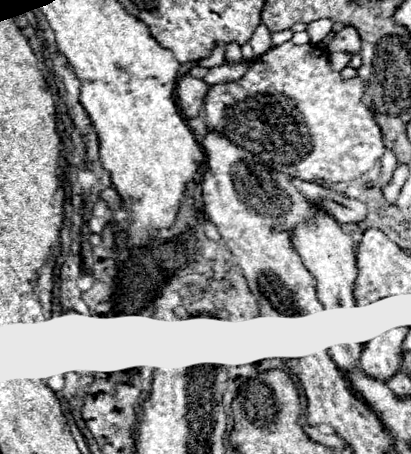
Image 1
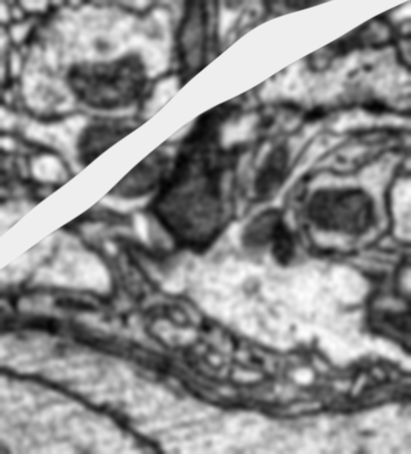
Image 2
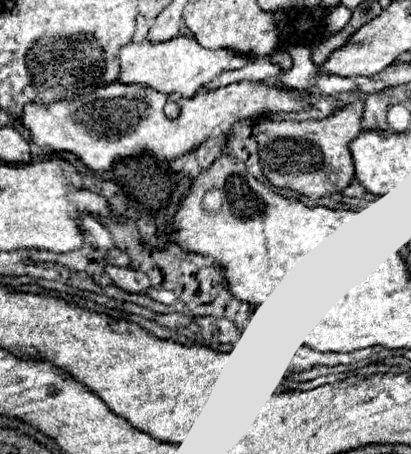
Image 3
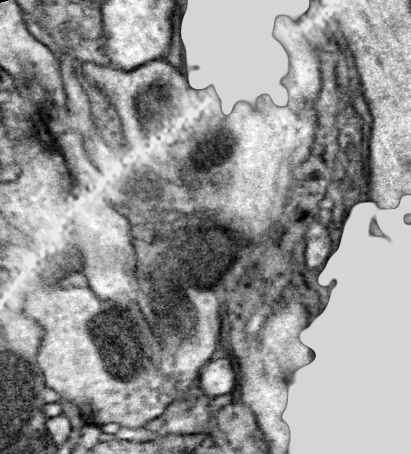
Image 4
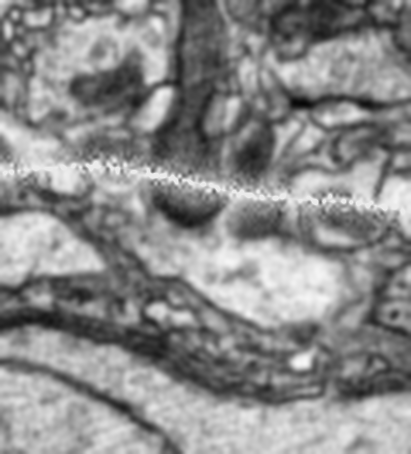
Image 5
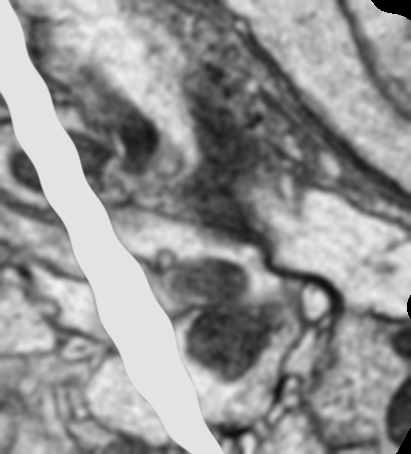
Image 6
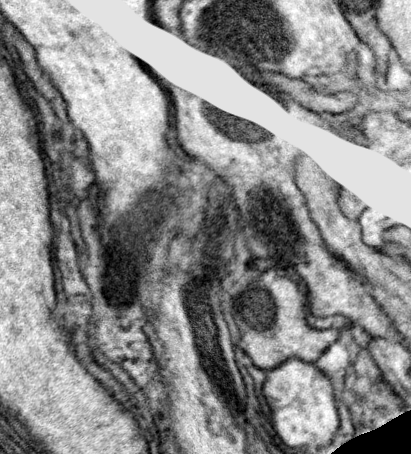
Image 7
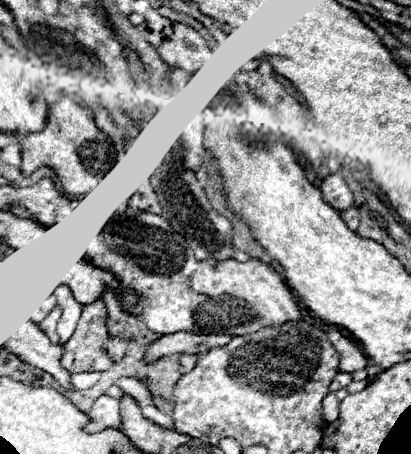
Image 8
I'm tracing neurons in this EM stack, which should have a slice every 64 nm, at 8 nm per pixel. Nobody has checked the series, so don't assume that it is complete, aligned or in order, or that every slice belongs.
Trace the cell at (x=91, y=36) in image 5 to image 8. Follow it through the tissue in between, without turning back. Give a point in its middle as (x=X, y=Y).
(x=265, y=388)

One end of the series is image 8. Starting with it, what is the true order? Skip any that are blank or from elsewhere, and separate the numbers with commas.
8, 7, 1, 6, 3, 4, 2, 5

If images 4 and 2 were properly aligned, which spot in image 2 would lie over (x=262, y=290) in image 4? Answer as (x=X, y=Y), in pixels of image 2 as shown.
(x=141, y=265)

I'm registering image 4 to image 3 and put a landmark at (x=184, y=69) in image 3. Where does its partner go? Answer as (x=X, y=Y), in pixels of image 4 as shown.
(x=104, y=228)

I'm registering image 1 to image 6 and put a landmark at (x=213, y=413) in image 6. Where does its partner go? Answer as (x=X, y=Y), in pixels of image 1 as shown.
(x=330, y=79)

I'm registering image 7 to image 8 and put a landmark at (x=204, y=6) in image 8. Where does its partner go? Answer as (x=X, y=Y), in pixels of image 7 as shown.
(x=79, y=371)

